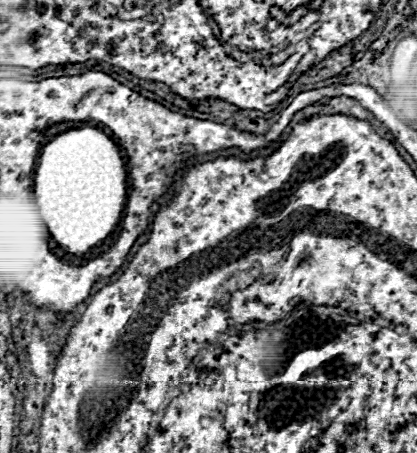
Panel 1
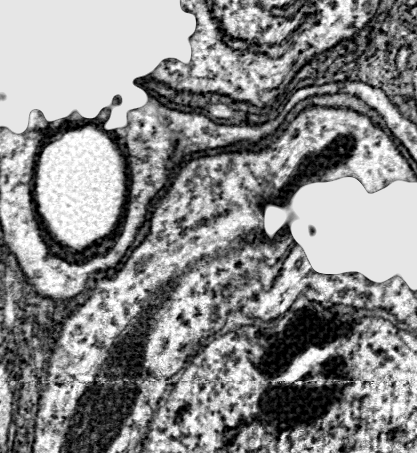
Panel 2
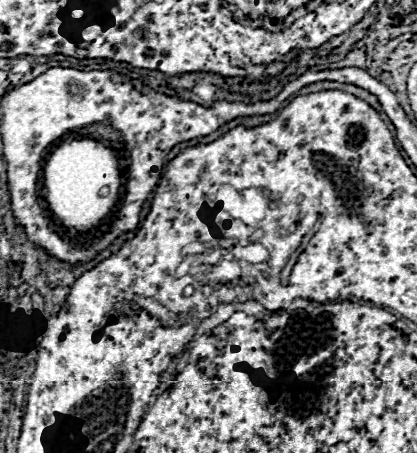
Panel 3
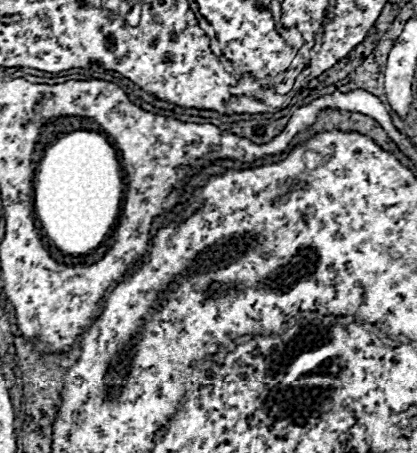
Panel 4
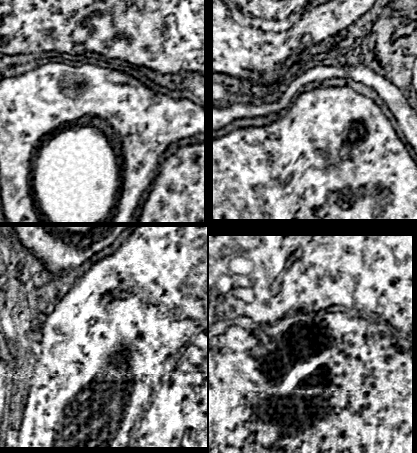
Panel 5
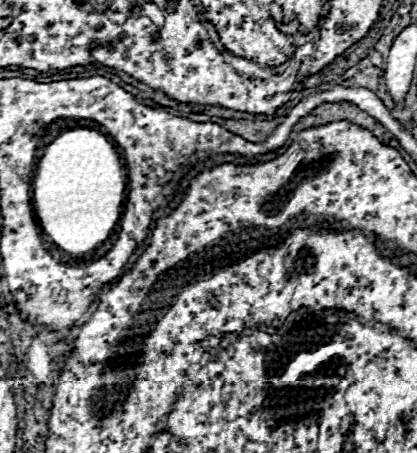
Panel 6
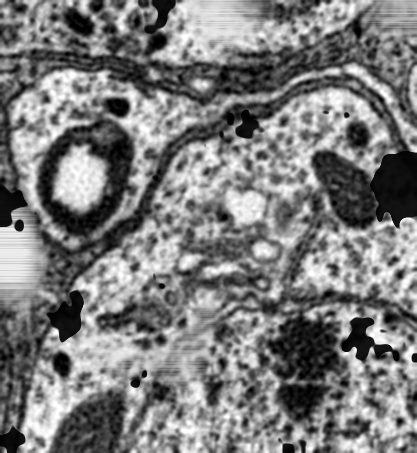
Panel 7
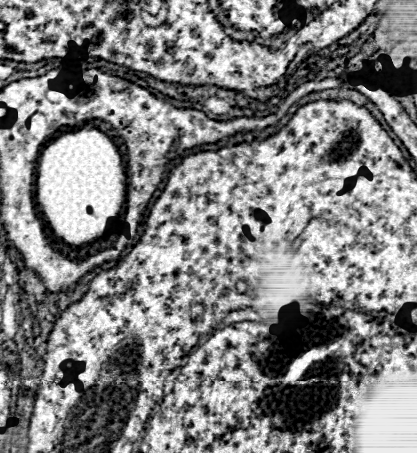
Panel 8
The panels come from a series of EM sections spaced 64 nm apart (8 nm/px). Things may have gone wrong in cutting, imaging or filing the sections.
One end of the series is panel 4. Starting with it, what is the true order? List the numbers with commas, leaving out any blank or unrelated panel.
4, 6, 1, 2, 8, 5, 3, 7

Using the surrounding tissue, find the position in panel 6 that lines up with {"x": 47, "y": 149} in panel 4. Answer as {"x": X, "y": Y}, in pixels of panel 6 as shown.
{"x": 47, "y": 149}

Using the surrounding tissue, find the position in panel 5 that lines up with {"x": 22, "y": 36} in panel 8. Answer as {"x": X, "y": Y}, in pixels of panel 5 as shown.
{"x": 17, "y": 31}

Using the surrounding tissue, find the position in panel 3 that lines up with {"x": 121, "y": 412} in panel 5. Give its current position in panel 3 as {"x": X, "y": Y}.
{"x": 123, "y": 419}

